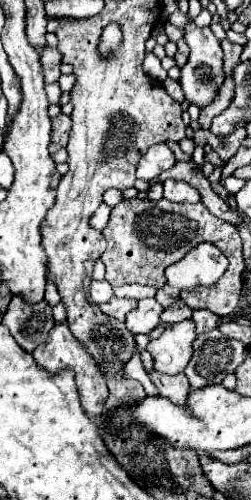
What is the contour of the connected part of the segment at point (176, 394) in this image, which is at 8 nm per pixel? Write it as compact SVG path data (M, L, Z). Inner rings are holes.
M152 370L150 372L150 378L154 382L154 386L158 388L160 396L172 400L174 404L184 404L186 402L186 394L188 394L188 380L184 374L178 374L178 376L166 376L158 370Z

